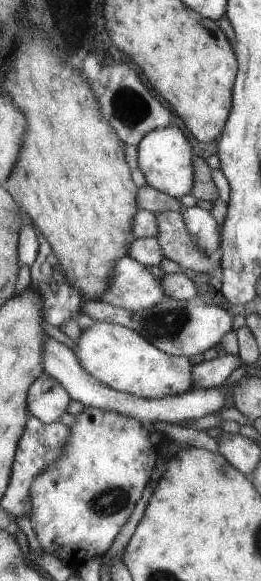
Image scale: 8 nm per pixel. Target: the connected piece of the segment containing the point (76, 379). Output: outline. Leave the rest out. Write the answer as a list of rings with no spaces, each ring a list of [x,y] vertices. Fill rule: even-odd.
[[[48,336],[44,338],[44,345],[41,347],[40,363],[46,375],[57,379],[57,382],[64,386],[70,399],[80,402],[83,406],[101,407],[105,410],[117,411],[119,414],[129,415],[131,418],[141,419],[149,423],[159,421],[175,424],[185,420],[189,421],[191,418],[201,418],[222,408],[225,396],[231,396],[230,386],[226,386],[225,389],[222,389],[221,386],[207,390],[191,389],[180,395],[165,396],[160,399],[144,399],[116,391],[95,380],[88,372],[85,372],[69,347],[67,348],[66,345]]]

